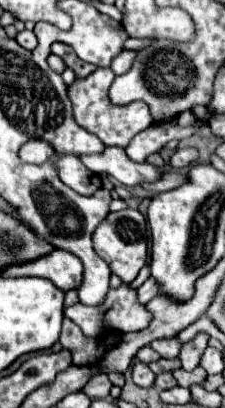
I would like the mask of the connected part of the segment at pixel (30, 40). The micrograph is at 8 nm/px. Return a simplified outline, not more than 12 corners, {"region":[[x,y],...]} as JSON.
{"region":[[34,31],[18,33],[16,41],[24,49],[34,49],[38,45]]}

